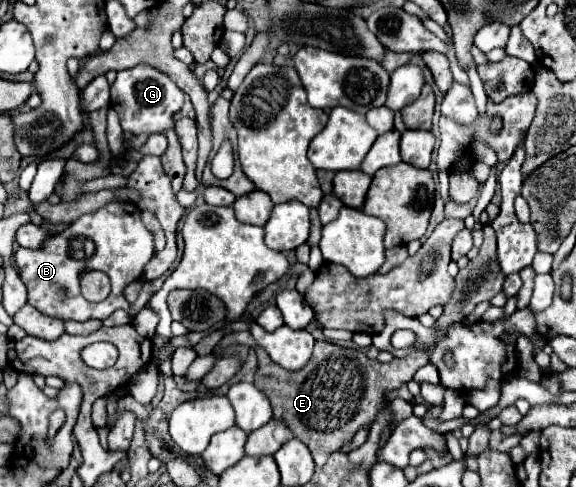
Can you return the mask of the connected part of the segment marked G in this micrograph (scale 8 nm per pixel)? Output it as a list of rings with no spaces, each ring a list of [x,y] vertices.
[[[145,64],[117,72],[117,80],[111,84],[111,104],[121,116],[121,128],[131,134],[153,134],[171,128],[175,124],[173,114],[183,106],[183,96],[185,94],[175,86],[173,80],[169,80],[167,74]]]

